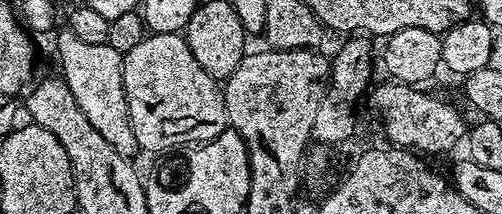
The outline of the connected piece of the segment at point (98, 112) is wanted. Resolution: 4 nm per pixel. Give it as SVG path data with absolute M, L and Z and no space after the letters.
M63 27L59 33L59 65L63 82L73 91L73 99L77 99L77 107L89 119L93 131L106 139L109 147L128 159L134 158L139 144L133 135L133 123L129 119L129 103L125 99L123 86L124 54L118 53L111 45L84 43L77 39L69 27Z

